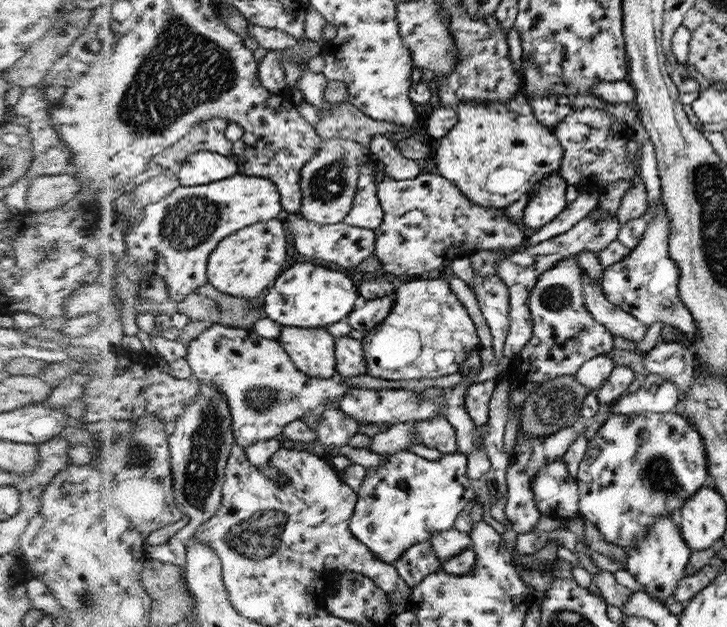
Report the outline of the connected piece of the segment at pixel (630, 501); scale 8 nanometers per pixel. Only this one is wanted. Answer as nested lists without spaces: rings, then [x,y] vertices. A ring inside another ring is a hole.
[[[622,413],[610,414],[605,423],[588,441],[584,459],[579,465],[579,513],[582,519],[592,522],[602,532],[606,541],[626,549],[647,534],[647,528],[656,518],[670,517],[684,501],[705,486],[709,480],[707,448],[700,433],[678,413]]]

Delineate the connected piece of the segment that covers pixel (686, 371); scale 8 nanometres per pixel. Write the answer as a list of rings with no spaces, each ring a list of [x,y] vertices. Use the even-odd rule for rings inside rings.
[[[672,341],[657,344],[643,359],[644,368],[650,374],[660,374],[678,385],[682,399],[692,385],[695,360],[692,346]]]

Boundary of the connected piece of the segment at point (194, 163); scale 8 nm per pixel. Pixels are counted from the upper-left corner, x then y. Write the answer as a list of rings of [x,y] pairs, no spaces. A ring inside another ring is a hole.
[[[205,150],[190,155],[179,175],[181,186],[200,186],[232,178],[238,172],[240,164],[237,158]]]

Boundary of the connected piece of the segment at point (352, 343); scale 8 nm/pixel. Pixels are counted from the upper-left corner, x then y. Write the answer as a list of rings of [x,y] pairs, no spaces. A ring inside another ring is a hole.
[[[348,336],[337,338],[338,371],[343,376],[368,374],[364,364],[364,346],[361,340]]]

